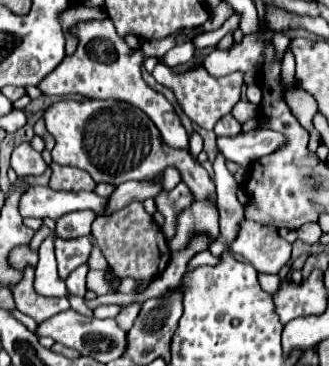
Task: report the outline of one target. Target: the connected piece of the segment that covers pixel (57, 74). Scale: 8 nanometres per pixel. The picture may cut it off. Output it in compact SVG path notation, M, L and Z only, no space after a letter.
M109 18L103 20L87 20L87 22L77 22L69 30L73 36L79 38L77 50L71 56L65 56L63 62L47 76L41 80L39 88L43 94L49 96L71 96L71 94L81 94L85 98L95 98L95 100L123 100L127 104L133 104L141 108L159 128L163 140L171 148L183 148L189 150L189 136L173 108L173 104L153 88L141 80L141 64L145 56L163 56L167 50L175 46L175 38L169 36L165 40L151 40L149 46L143 46L141 50L133 50L129 46L123 46L123 40L117 36L113 24Z

